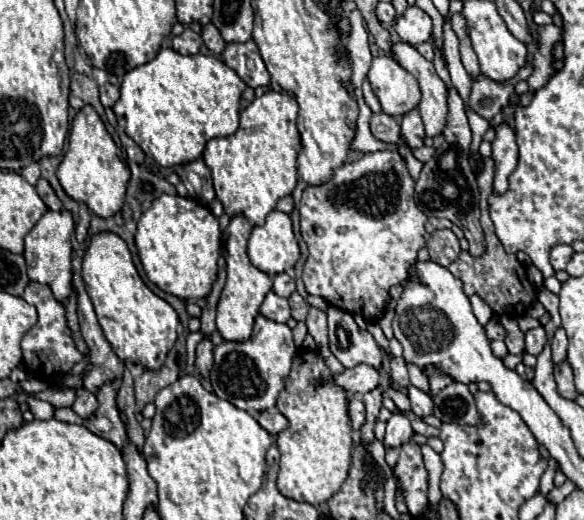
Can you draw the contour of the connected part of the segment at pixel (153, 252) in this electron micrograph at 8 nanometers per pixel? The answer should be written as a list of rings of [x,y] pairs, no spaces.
[[[162,194],[138,220],[138,254],[150,282],[182,300],[206,298],[216,280],[220,258],[220,226],[208,206],[194,198]]]

